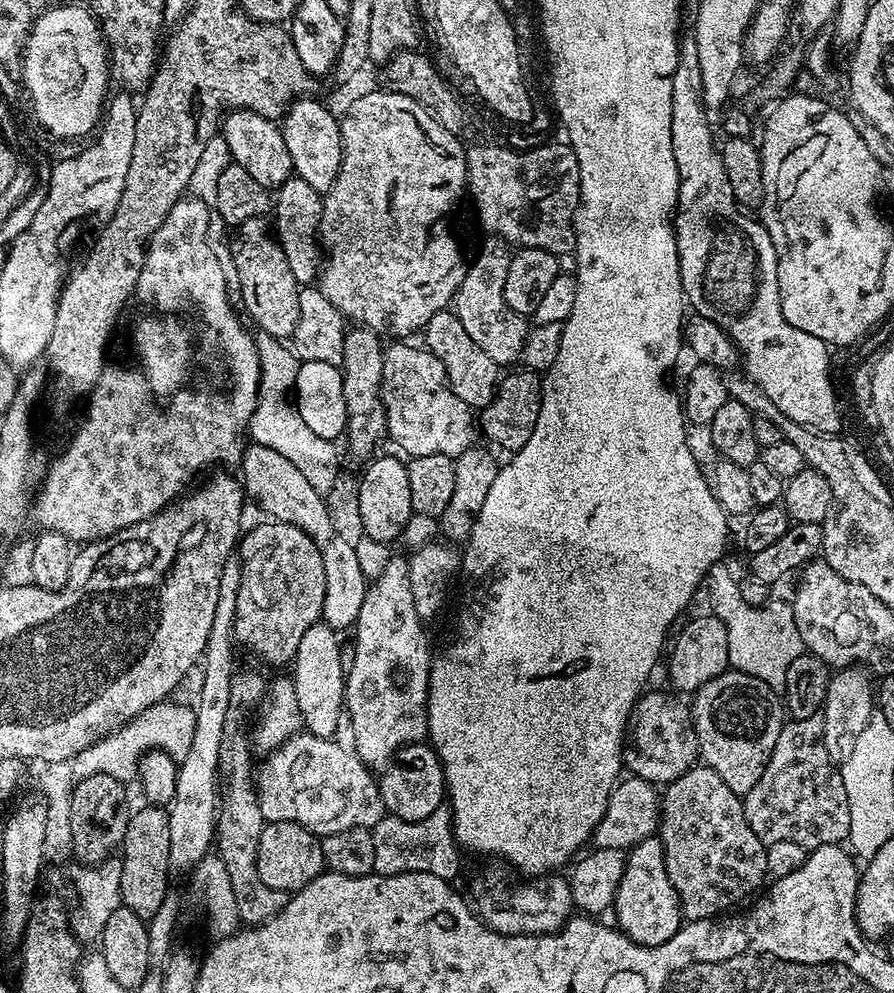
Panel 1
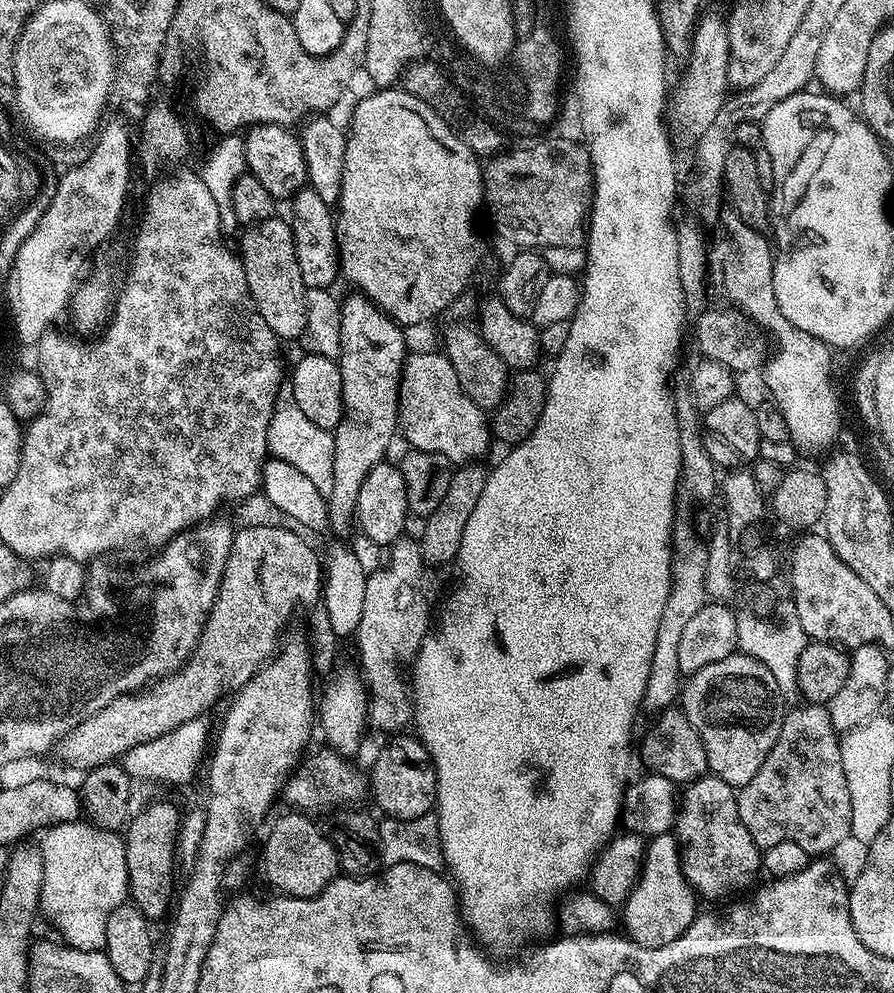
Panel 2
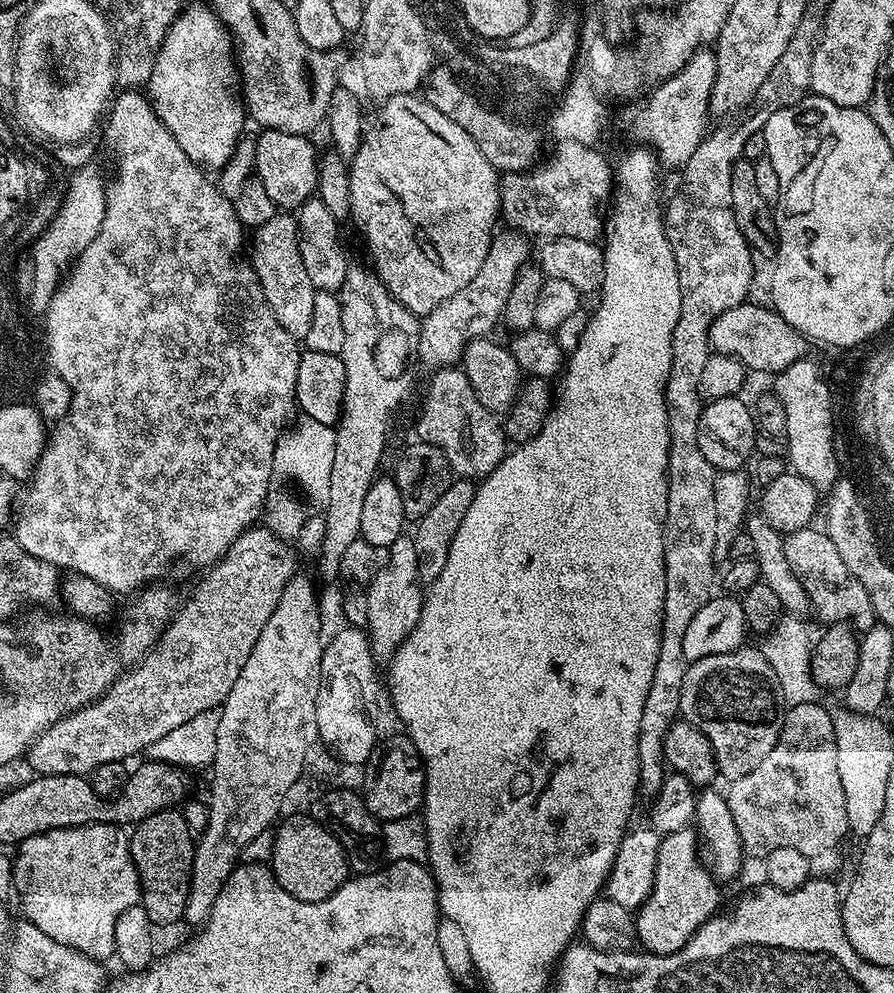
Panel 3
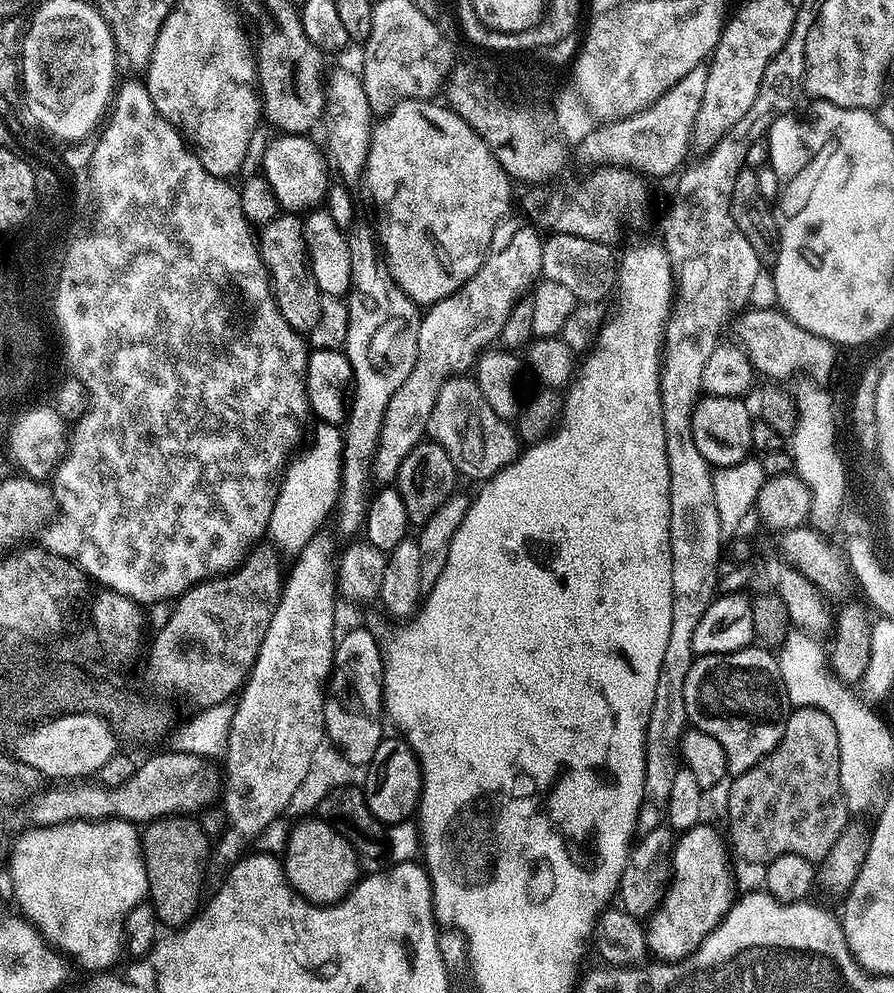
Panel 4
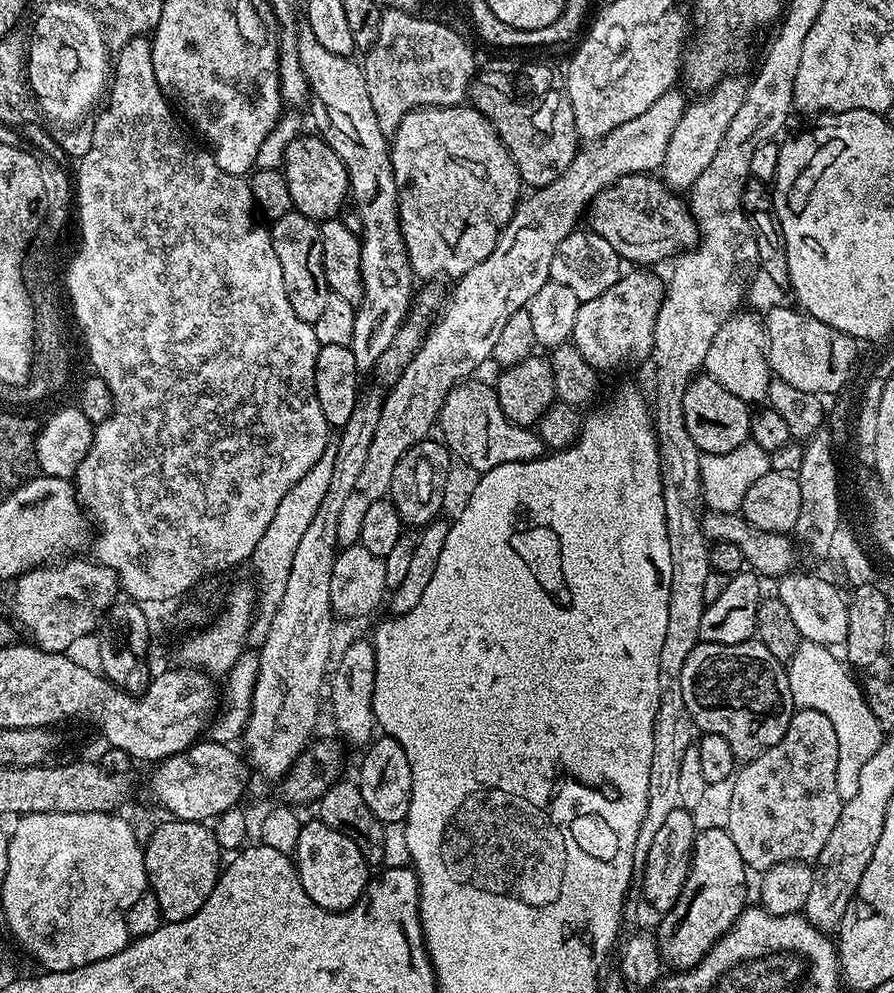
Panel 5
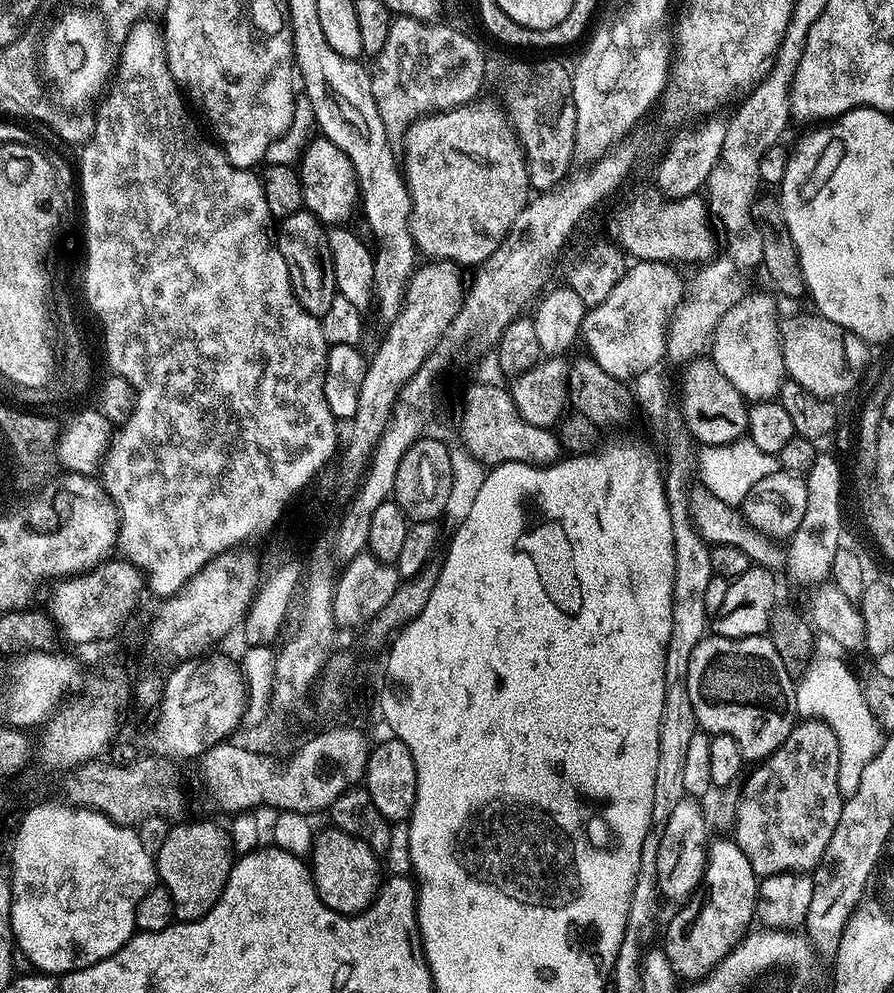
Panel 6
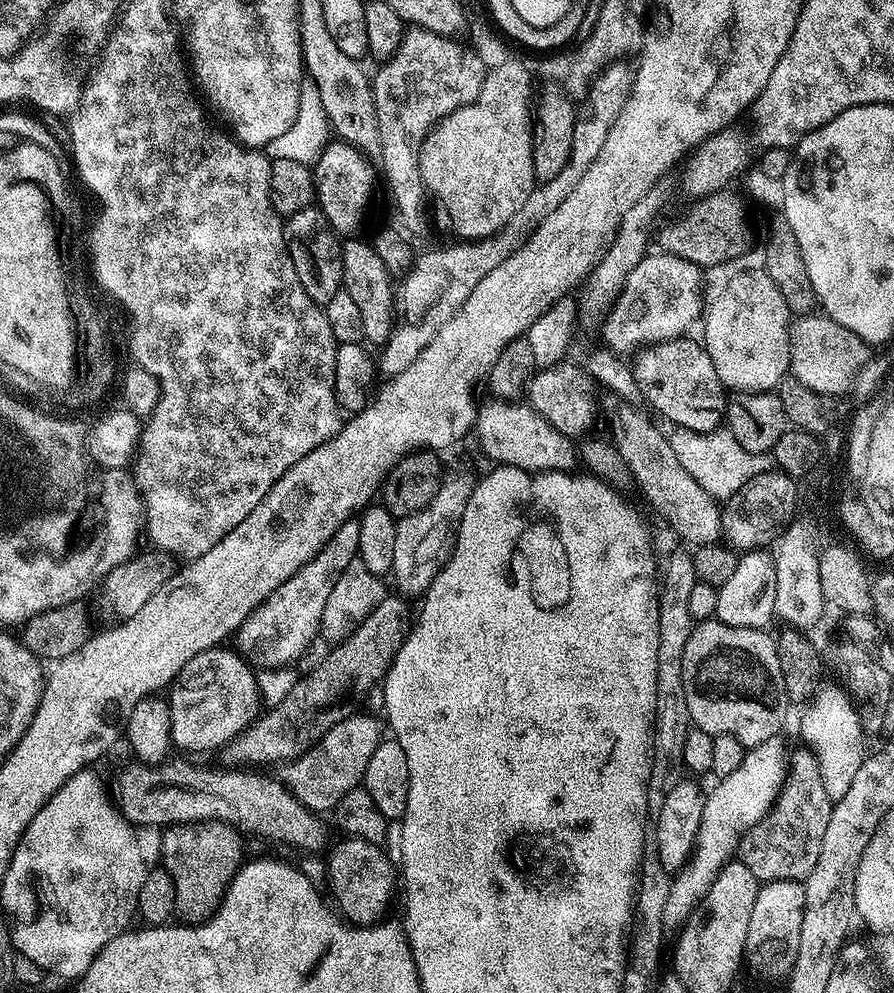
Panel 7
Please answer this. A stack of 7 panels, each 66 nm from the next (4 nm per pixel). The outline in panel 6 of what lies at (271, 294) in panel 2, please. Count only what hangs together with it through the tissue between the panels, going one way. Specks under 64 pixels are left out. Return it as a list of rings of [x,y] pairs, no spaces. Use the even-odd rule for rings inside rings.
[[[301,210],[283,217],[274,232],[276,248],[286,258],[286,270],[290,270],[290,282],[301,307],[317,318],[330,310],[337,293],[336,271],[332,265],[332,251],[328,245],[328,232],[318,217]]]

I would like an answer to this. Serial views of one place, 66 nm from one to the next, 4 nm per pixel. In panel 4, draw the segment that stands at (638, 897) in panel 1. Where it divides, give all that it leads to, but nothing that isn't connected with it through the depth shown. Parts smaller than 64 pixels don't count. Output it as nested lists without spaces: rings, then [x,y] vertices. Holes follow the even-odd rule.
[[[706,822],[696,823],[692,828],[679,833],[676,847],[672,849],[672,881],[664,894],[664,901],[646,924],[647,951],[657,961],[685,960],[690,953],[698,950],[698,946],[720,925],[722,918],[726,918],[726,914],[736,903],[736,880],[732,877],[731,866],[728,865],[730,848],[725,837],[721,833],[720,836]]]

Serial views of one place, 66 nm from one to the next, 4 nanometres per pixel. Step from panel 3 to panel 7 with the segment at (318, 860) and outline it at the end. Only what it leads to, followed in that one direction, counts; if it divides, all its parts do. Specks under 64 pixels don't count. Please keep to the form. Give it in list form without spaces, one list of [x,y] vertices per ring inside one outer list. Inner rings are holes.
[[[340,838],[328,856],[328,888],[336,899],[339,915],[349,924],[374,924],[385,915],[383,912],[392,900],[392,891],[398,888],[398,872],[381,845]]]

